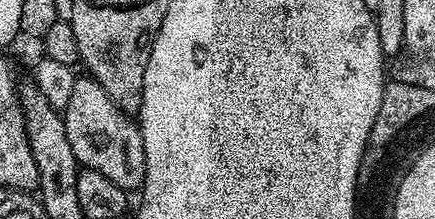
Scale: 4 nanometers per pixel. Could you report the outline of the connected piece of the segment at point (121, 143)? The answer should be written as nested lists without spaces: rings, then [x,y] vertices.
[[[92,76],[78,77],[75,88],[71,88],[71,100],[67,100],[63,117],[71,152],[75,152],[78,163],[84,169],[103,172],[107,180],[119,184],[119,188],[127,192],[136,191],[140,187],[145,180],[141,127],[130,115],[117,109],[111,96],[103,92]]]

